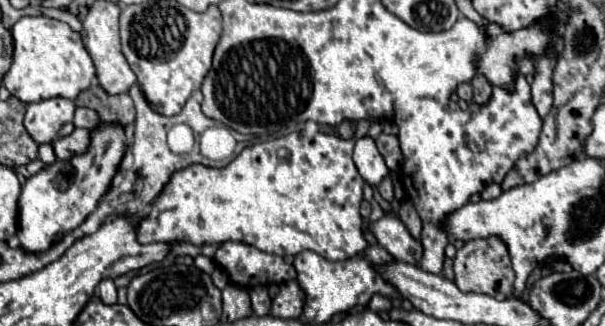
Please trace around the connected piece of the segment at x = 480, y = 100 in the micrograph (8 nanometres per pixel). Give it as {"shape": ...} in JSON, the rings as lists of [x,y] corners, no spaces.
{"shape":[[[476,76],[472,80],[472,88],[474,88],[474,102],[484,106],[490,100],[490,96],[492,96],[492,86],[486,82],[486,78]]]}

